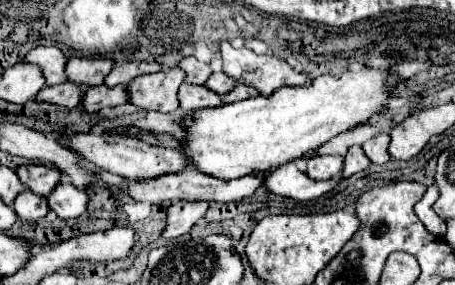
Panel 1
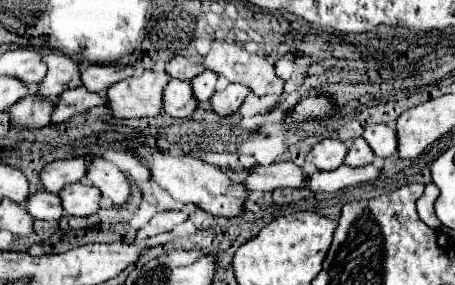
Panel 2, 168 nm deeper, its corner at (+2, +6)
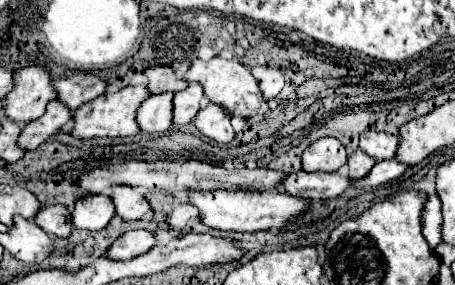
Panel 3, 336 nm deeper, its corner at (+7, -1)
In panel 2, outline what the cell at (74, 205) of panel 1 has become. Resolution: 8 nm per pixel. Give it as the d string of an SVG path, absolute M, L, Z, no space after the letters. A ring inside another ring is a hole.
M73 183L73 185L65 185L59 191L59 199L61 199L61 207L65 215L87 217L99 209L101 193L93 185Z

